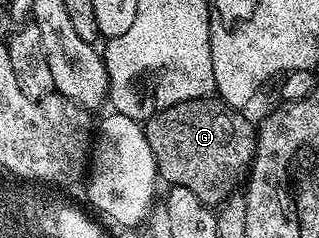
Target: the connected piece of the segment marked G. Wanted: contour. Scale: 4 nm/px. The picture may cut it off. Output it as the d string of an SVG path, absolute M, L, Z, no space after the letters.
M198 98L197 100L185 100L181 104L164 106L154 111L156 114L145 122L149 148L153 148L153 160L160 179L167 181L168 187L184 186L197 196L197 200L206 202L208 206L215 208L222 203L228 194L236 189L235 186L244 181L248 173L251 158L255 154L256 127L246 118L246 113L232 110L224 102Z

